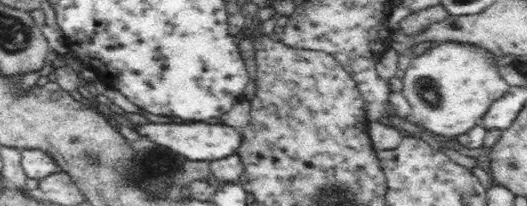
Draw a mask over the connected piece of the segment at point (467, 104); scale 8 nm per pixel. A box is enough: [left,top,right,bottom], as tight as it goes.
[402,41,511,138]

